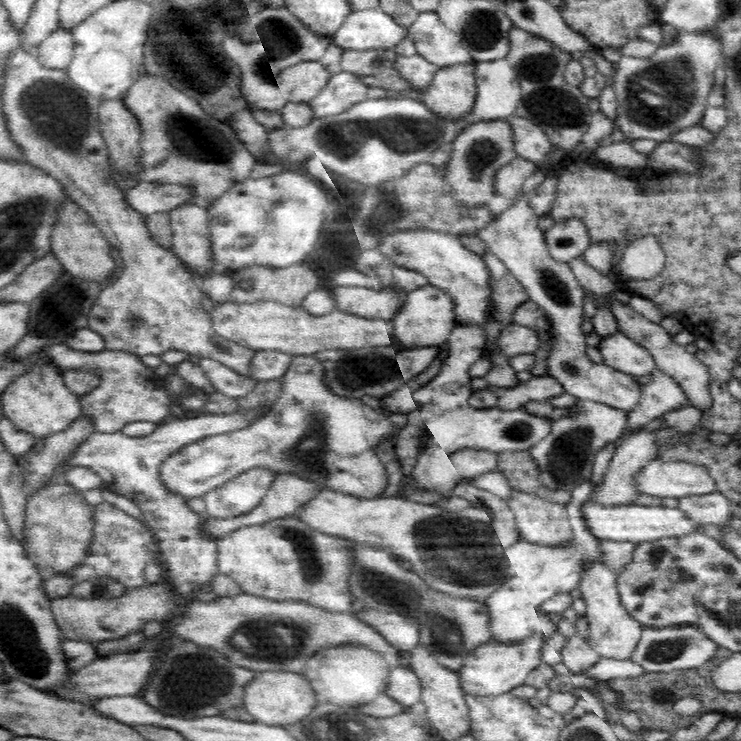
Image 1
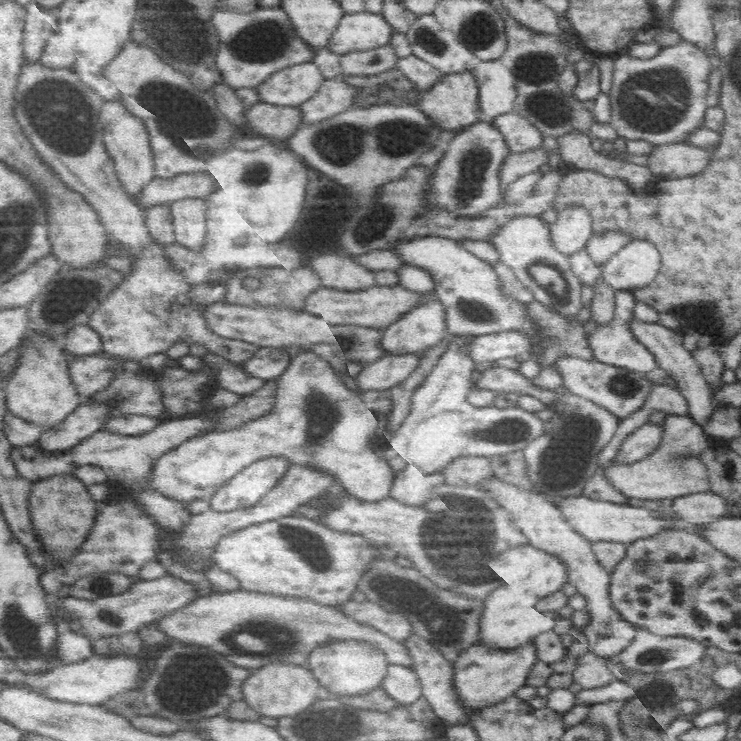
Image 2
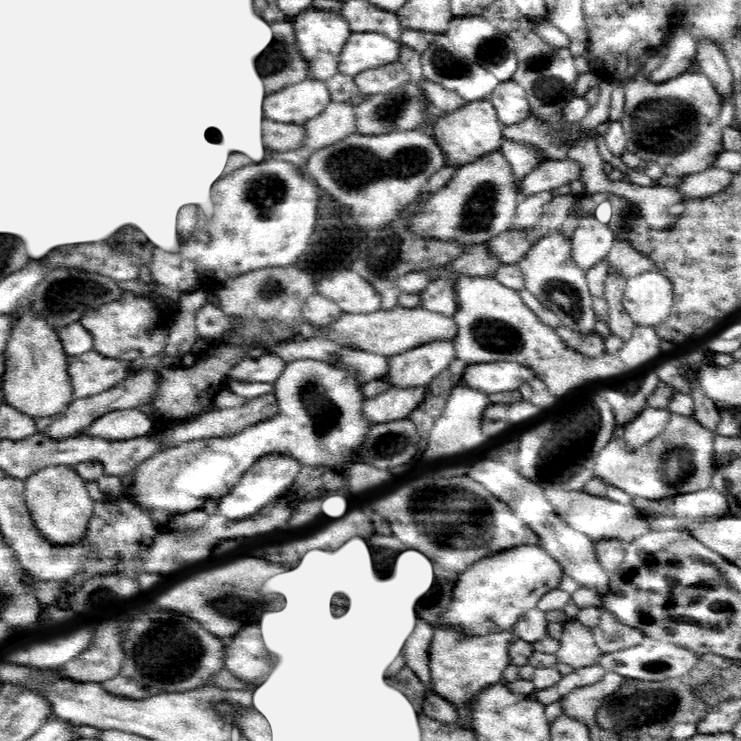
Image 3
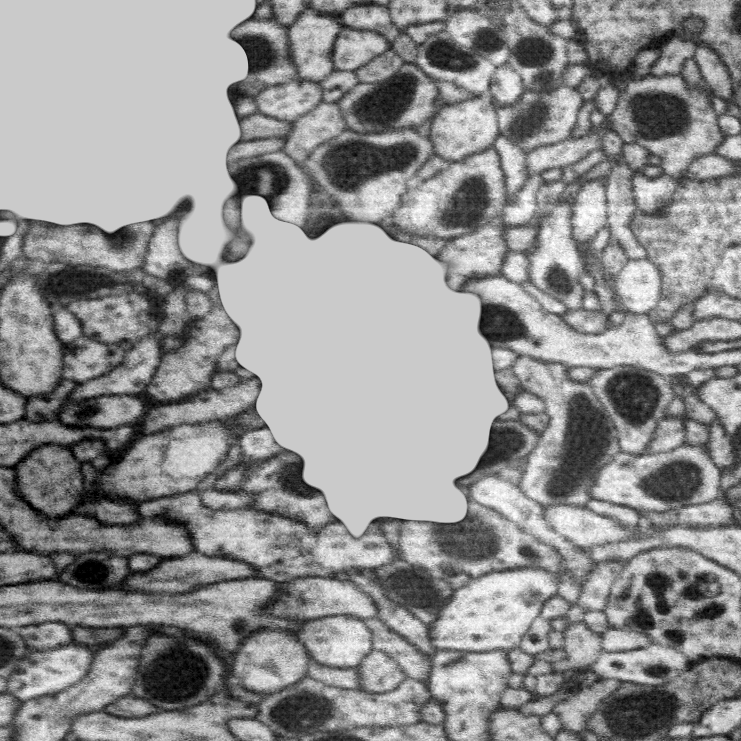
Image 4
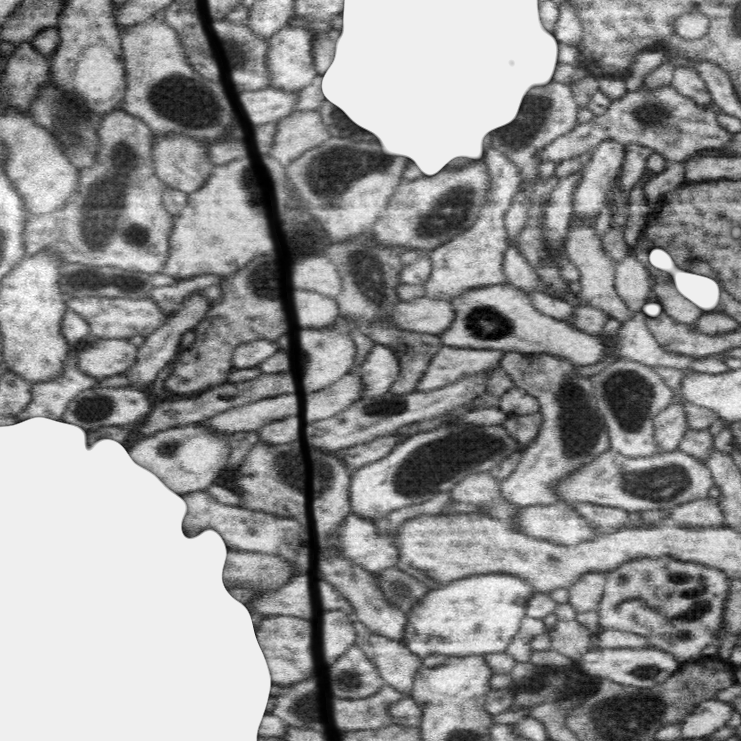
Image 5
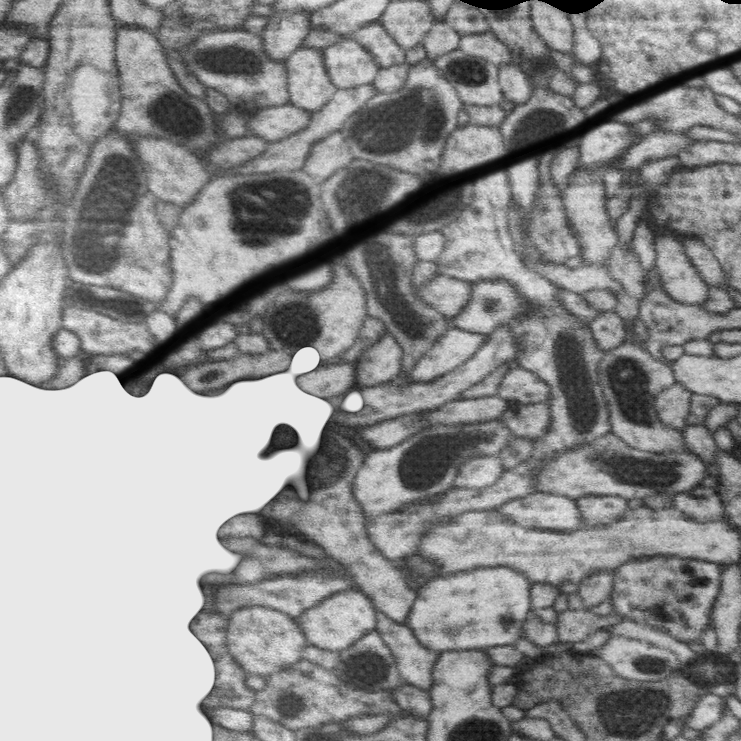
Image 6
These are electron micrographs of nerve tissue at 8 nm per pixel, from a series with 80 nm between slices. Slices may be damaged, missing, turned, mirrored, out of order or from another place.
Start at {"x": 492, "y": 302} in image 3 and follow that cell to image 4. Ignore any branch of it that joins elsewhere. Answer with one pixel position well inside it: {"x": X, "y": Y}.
{"x": 494, "y": 313}

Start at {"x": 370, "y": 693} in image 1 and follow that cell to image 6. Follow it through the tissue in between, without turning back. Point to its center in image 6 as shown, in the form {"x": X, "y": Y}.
{"x": 340, "y": 623}

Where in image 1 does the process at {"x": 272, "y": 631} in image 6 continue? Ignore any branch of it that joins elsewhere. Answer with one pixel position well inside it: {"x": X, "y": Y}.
{"x": 277, "y": 698}

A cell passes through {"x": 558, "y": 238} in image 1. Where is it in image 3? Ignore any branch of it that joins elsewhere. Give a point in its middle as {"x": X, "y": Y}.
{"x": 592, "y": 242}

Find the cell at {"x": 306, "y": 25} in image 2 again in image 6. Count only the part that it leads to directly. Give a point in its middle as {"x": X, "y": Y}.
{"x": 309, "y": 86}

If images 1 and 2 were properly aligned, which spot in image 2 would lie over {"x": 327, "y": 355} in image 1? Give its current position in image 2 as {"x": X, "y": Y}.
{"x": 329, "y": 354}

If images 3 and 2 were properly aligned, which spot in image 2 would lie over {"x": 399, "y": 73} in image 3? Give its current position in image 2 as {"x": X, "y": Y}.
{"x": 386, "y": 54}

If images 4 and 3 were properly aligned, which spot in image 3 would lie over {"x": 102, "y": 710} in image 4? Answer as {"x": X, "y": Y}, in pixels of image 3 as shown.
{"x": 91, "y": 686}

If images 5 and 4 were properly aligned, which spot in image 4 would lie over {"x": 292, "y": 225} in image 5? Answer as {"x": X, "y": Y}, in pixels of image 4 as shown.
{"x": 314, "y": 221}

